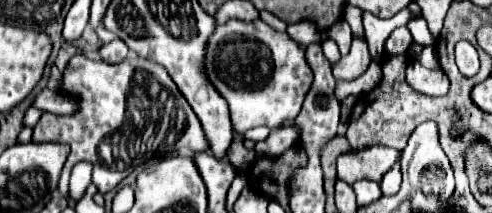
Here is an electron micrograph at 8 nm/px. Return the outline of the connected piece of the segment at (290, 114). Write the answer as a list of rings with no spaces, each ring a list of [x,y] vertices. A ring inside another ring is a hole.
[[[231,20],[231,24],[217,26],[207,46],[207,74],[229,102],[231,122],[237,132],[255,126],[279,128],[283,120],[293,120],[313,82],[303,48],[293,44],[287,32],[275,32],[261,20],[255,20],[255,24]]]

